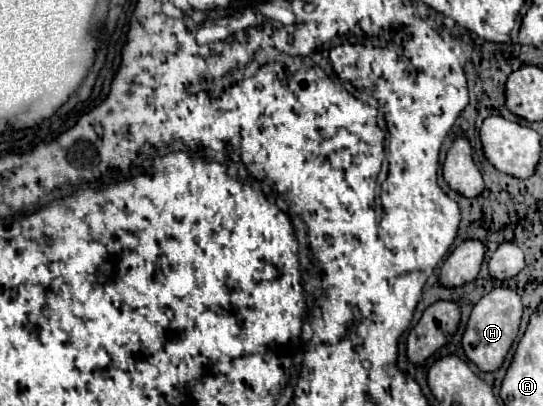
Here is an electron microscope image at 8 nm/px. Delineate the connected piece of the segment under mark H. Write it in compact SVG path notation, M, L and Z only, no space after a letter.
M494 288L490 294L482 296L478 304L474 306L468 326L464 330L464 336L462 336L462 348L466 356L482 372L496 372L504 364L504 358L518 336L522 310L524 310L524 304L522 304L520 294L510 288Z

